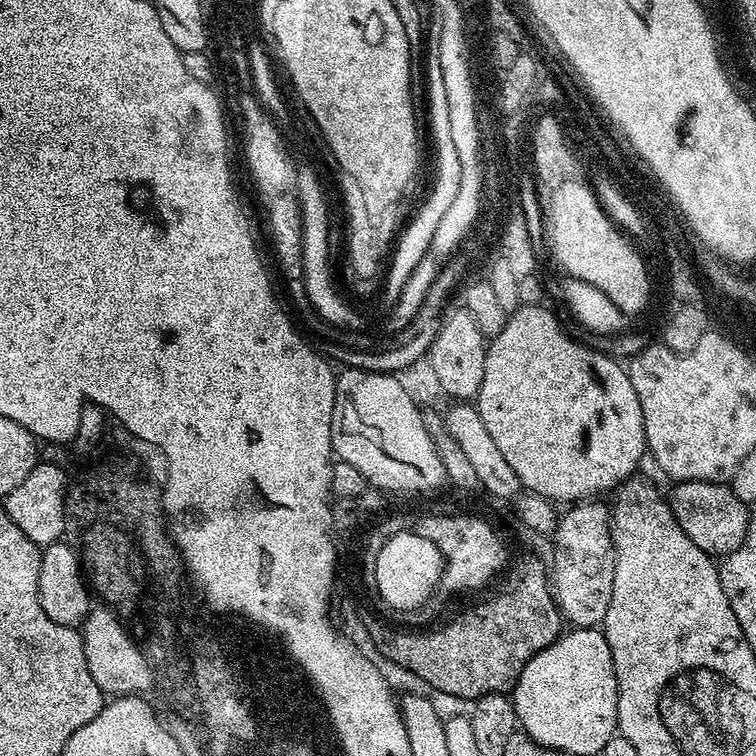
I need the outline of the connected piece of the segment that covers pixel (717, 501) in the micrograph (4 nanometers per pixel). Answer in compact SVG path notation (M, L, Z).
M681 480L673 483L670 507L678 526L702 550L713 558L728 556L744 544L748 536L749 505L733 494L727 483L714 480Z

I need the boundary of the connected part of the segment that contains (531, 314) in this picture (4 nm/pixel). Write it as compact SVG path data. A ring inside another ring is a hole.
M521 306L515 313L509 315L504 322L502 334L495 336L487 345L486 370L482 374L482 386L480 392L474 398L474 407L480 411L482 422L486 422L486 430L490 430L490 438L502 450L502 458L510 462L510 470L518 474L521 485L529 493L543 496L545 500L559 502L580 502L585 498L592 498L595 492L604 492L607 488L615 489L633 475L632 472L640 464L640 459L646 456L646 441L644 439L644 419L642 418L642 406L638 402L638 394L634 394L634 386L630 386L630 378L625 365L619 359L611 356L603 356L595 347L579 344L571 340L564 333L562 325L556 321L552 312L547 312L544 306Z

